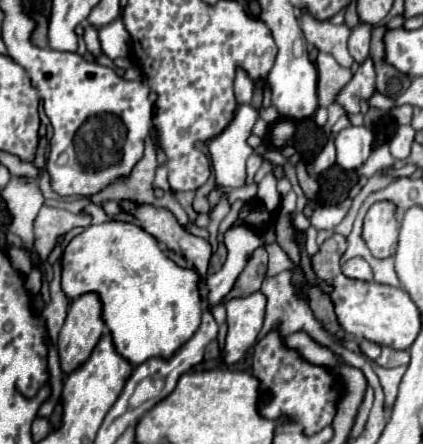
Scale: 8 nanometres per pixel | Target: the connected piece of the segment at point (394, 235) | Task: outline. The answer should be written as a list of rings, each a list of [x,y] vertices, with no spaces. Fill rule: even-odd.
[[[382,201],[372,205],[372,209],[368,211],[364,219],[362,237],[366,239],[372,255],[388,257],[398,243],[398,229],[400,223],[398,223],[396,207],[392,207],[392,203],[388,201]]]

